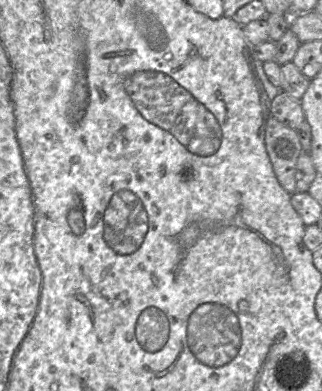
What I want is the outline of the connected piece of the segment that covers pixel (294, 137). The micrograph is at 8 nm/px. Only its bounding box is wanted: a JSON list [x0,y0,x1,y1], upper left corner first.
[265,115,302,194]

